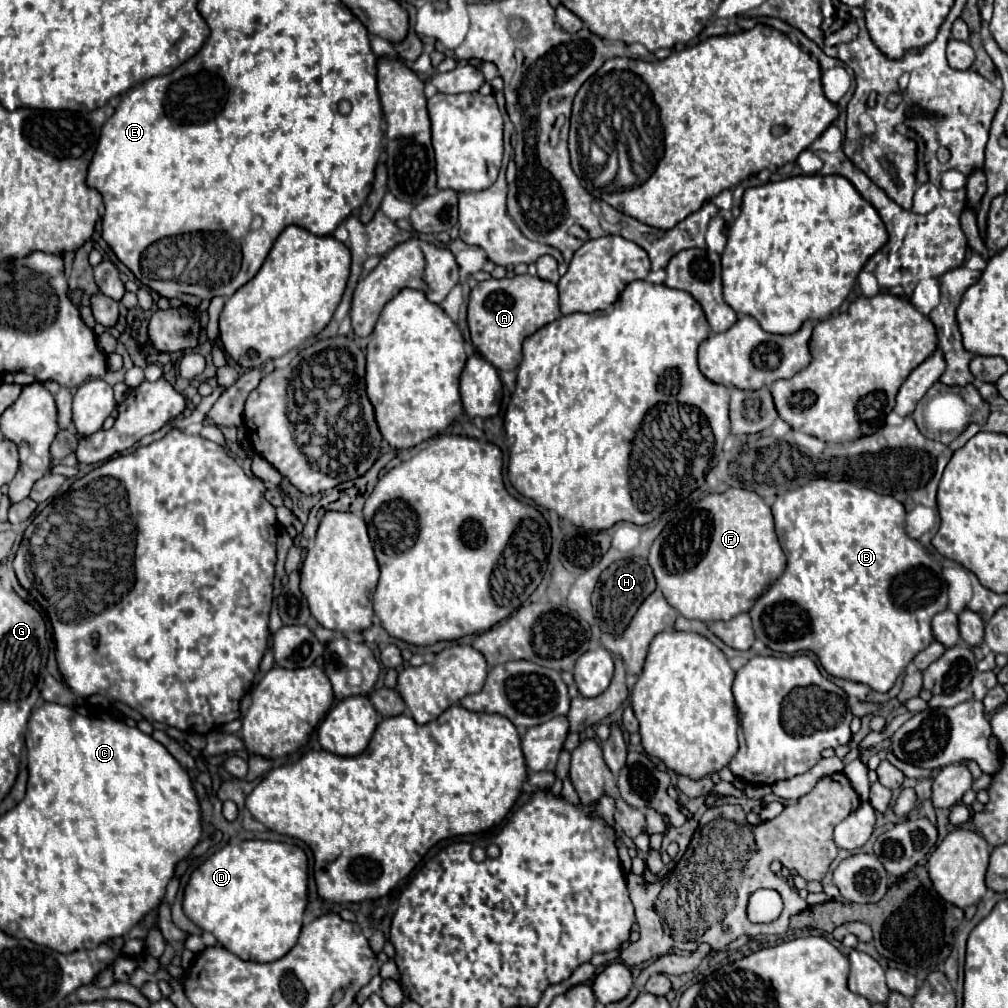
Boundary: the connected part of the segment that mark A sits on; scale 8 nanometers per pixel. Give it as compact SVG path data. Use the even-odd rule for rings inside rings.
M516 275L512 279L480 281L470 291L468 327L474 347L498 371L516 369L522 359L522 343L526 337L560 317L558 287L532 275Z

